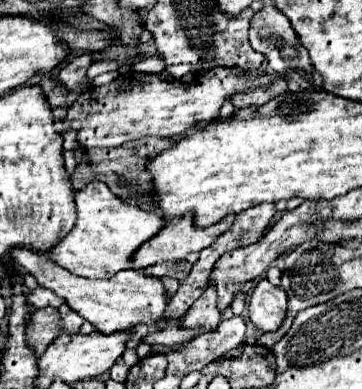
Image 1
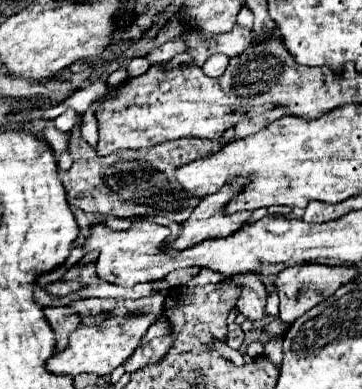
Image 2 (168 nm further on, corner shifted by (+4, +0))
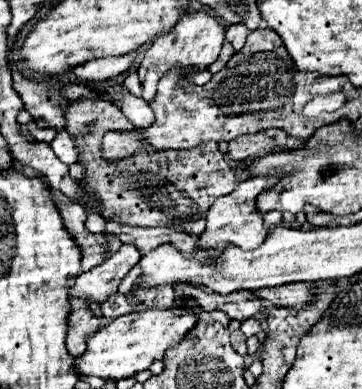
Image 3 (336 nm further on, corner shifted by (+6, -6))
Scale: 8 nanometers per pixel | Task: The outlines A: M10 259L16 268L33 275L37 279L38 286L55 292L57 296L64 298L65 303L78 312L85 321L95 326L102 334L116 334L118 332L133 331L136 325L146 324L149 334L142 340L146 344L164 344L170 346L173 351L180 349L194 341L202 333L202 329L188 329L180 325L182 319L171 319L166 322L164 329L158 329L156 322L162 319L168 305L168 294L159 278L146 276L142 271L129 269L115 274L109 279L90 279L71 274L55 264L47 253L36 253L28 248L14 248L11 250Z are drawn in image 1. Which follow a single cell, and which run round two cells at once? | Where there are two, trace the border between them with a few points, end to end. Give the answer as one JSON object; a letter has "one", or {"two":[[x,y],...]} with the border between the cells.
{"A":"one"}

